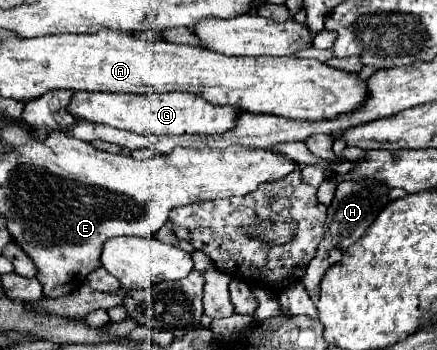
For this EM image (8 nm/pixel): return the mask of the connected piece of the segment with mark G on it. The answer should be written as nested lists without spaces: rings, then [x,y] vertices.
[[[73,92],[67,112],[75,118],[85,118],[89,122],[101,122],[107,126],[115,126],[119,130],[135,132],[135,134],[151,134],[151,136],[179,136],[179,134],[219,134],[227,132],[235,126],[237,108],[231,106],[211,106],[199,96],[189,96],[189,92],[167,92],[167,94],[105,94],[105,92]]]

